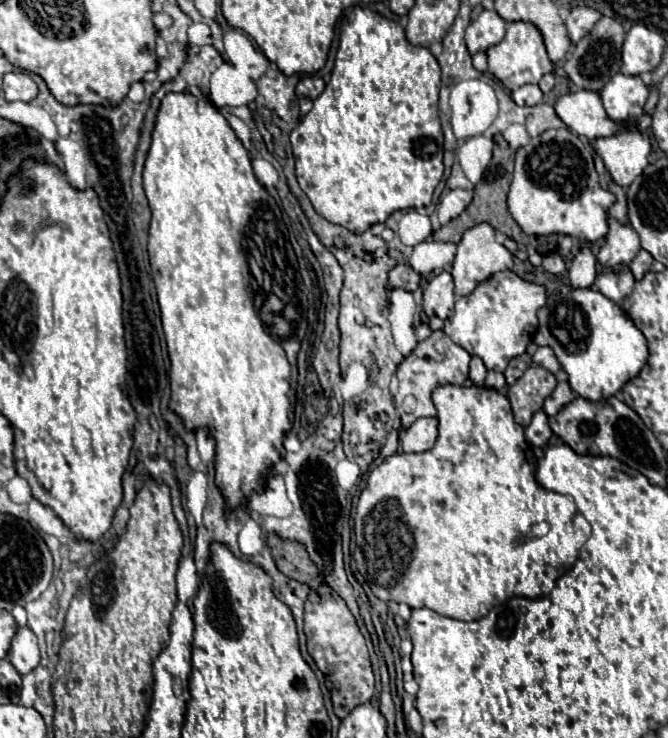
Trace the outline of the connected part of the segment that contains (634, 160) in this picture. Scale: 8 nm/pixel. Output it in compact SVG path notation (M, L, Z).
M624 126L614 136L596 138L596 150L602 156L614 182L628 188L628 184L632 184L632 180L648 166L652 142L646 132L630 130L630 126Z

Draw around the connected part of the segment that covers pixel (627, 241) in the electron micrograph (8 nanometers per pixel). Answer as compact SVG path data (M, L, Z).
M610 218L610 232L598 252L598 262L602 264L602 268L608 272L620 272L622 266L628 266L632 262L632 258L638 254L638 250L640 250L640 240L638 240L636 232L632 232L630 226L622 226L618 220Z

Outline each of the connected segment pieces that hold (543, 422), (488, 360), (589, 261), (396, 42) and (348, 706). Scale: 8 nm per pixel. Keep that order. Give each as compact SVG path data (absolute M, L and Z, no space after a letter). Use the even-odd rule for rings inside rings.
M540 410L534 414L532 422L526 426L526 440L530 446L544 448L552 436L552 430L548 426L548 416Z
M498 272L476 286L468 296L456 298L456 312L446 320L444 332L470 356L480 356L488 370L504 372L508 362L522 356L538 328L538 310L546 304L546 288L520 278L516 272Z
M582 248L576 254L568 270L568 278L570 278L572 288L592 288L594 278L596 278L596 258L590 252L590 248Z
M360 6L342 16L340 46L330 82L290 134L298 184L322 218L362 234L372 224L386 222L396 210L430 206L434 188L444 172L438 90L440 66L436 58L428 48L412 46L398 22Z
M326 584L314 588L306 600L304 634L306 634L308 654L314 658L316 666L324 672L326 688L330 692L334 712L342 720L350 714L350 710L372 698L374 674L372 674L364 636L360 634L352 612L348 610L346 602Z

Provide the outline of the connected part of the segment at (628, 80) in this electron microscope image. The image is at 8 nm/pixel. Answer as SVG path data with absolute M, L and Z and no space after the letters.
M616 74L600 92L606 114L614 122L634 122L644 116L648 86L640 76Z

